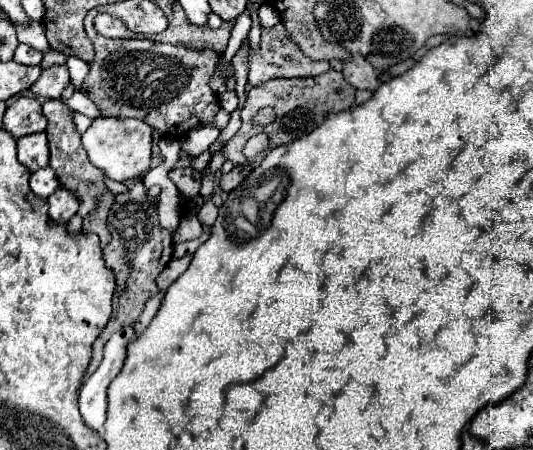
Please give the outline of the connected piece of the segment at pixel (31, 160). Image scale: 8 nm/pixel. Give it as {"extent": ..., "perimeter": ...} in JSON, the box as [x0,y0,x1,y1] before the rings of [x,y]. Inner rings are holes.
{"extent":[18,132,48,172],"perimeter":[[[38,132],[38,134],[30,134],[30,136],[18,138],[18,160],[30,172],[46,168],[48,166],[46,132]]]}

